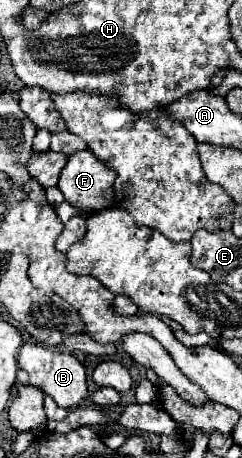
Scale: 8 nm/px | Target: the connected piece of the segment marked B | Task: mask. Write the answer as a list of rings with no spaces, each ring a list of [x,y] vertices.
[[[26,343],[20,349],[20,357],[18,357],[18,365],[20,369],[24,369],[30,377],[30,385],[42,389],[46,395],[50,395],[58,407],[64,409],[76,409],[80,407],[80,403],[84,401],[86,393],[88,393],[88,385],[86,385],[86,367],[70,353],[64,351],[56,351],[56,349],[48,349],[44,345],[32,345]]]

